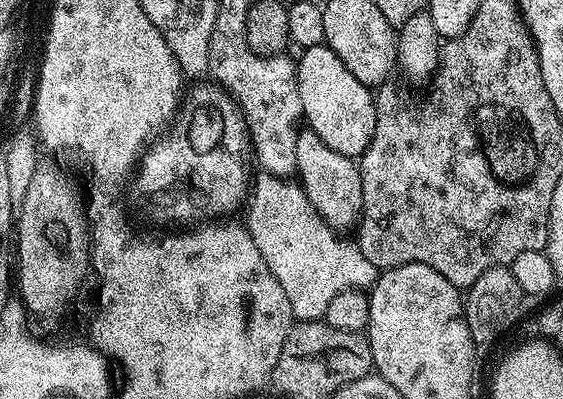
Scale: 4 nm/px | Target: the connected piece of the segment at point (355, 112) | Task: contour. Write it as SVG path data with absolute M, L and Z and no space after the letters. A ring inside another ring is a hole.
M325 44L305 49L299 56L302 57L297 57L296 67L305 127L320 134L321 140L336 154L361 157L376 130L375 93L359 82Z

